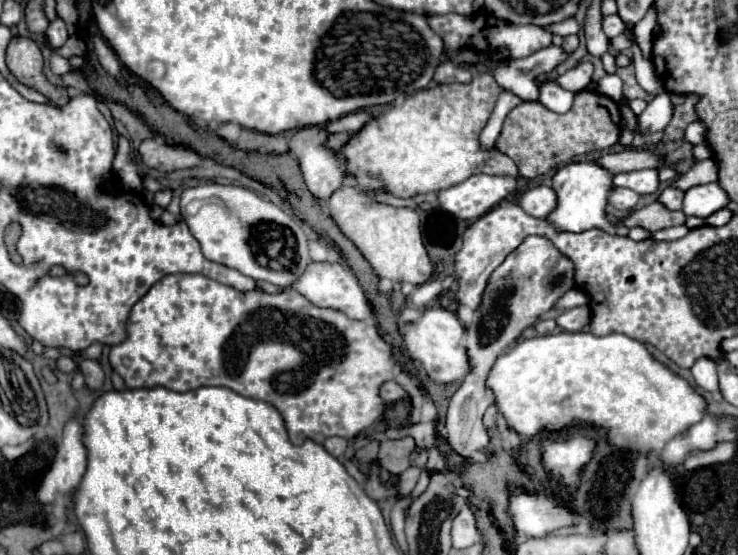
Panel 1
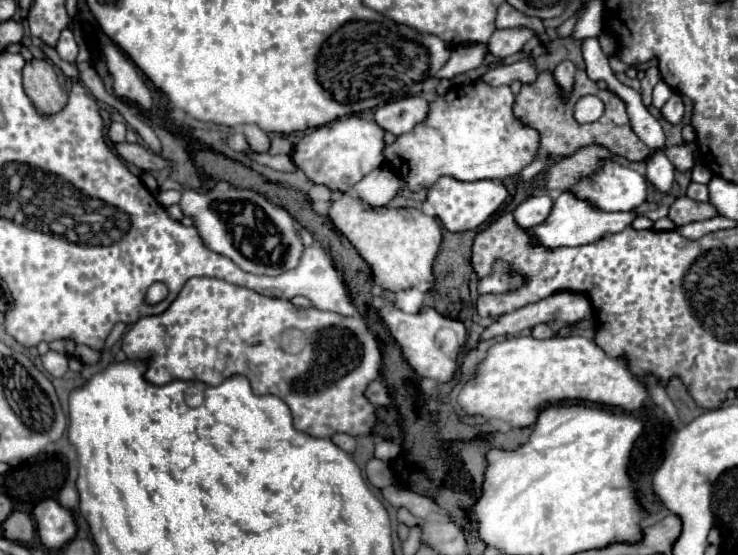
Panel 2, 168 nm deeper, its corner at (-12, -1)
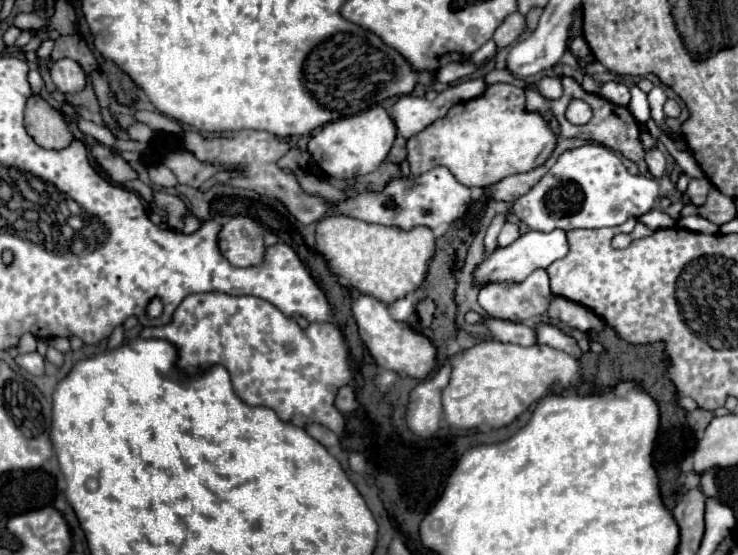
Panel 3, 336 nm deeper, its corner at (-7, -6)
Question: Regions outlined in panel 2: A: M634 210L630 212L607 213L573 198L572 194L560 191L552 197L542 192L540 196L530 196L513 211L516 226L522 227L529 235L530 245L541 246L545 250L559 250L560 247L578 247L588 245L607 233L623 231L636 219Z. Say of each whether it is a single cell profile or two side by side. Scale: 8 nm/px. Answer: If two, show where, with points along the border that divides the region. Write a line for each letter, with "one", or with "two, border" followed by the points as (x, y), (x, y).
A: two, border (554, 197), (545, 219), (526, 230)

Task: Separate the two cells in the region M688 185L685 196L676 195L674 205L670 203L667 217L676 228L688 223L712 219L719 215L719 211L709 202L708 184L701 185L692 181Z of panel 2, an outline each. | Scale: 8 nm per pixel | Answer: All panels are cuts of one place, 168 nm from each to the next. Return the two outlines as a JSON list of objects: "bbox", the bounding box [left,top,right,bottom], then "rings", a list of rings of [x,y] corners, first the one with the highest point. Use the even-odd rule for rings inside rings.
[{"bbox":[685,181,709,202],"rings":[[[692,181],[688,185],[688,190],[685,196],[688,196],[689,199],[698,202],[709,202],[709,189],[708,184],[701,185],[700,183],[695,183]]]},{"bbox":[667,195,719,228],"rings":[[[676,195],[674,205],[670,203],[667,217],[676,228],[688,225],[688,223],[712,219],[719,215],[719,211],[710,202],[698,202],[689,199],[688,196]]]}]

